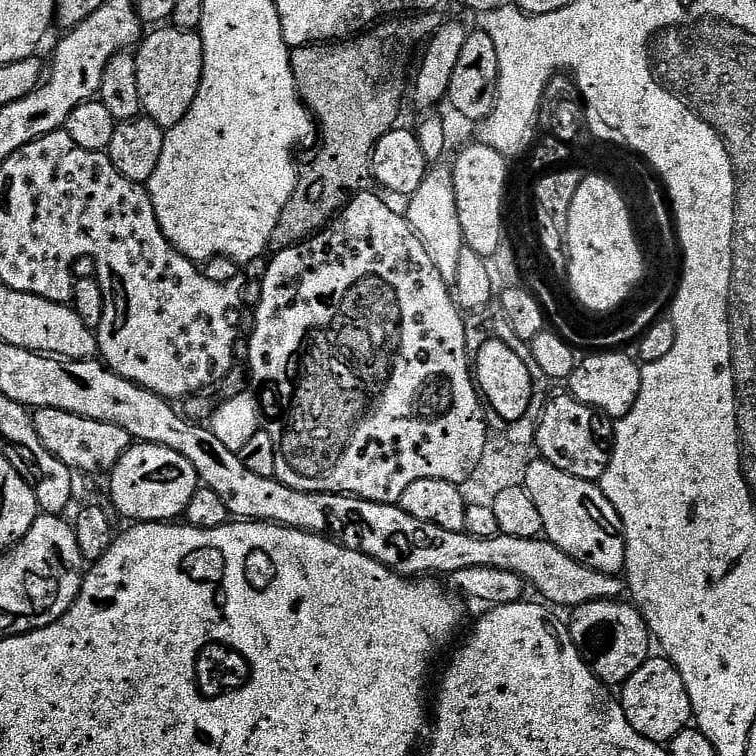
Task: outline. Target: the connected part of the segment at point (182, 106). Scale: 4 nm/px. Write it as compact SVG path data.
M175 26L157 28L160 28L157 32L152 32L149 36L147 33L135 49L138 66L138 98L143 115L154 121L158 127L167 130L182 122L182 118L186 118L198 94L204 51L199 31L183 32Z

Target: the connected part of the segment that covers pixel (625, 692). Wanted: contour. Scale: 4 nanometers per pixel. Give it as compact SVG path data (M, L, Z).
M663 654L649 655L648 661L619 689L618 699L630 726L634 726L638 734L642 734L648 740L653 740L655 744L667 745L674 738L674 734L689 727L694 720L690 694L686 694L686 682L682 682L682 674L678 674L678 670Z

